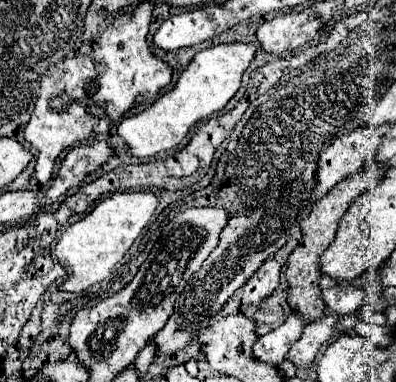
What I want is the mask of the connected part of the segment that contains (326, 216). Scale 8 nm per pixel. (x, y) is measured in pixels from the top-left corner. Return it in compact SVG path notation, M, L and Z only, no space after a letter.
M362 171L346 177L344 181L340 181L338 185L334 185L334 189L330 189L324 197L320 197L318 201L314 201L312 209L310 209L310 215L306 219L300 221L300 229L302 229L302 237L298 241L298 245L294 247L294 251L290 253L288 257L288 267L286 267L286 279L288 279L288 305L292 311L300 313L304 317L306 323L314 323L314 321L320 321L322 315L324 315L324 301L322 301L322 295L320 295L320 287L318 287L318 281L320 281L320 273L316 271L318 269L318 257L322 255L322 251L330 245L330 241L334 239L334 233L338 229L338 223L342 219L342 215L346 213L348 205L364 191L368 189L368 181L364 177Z

